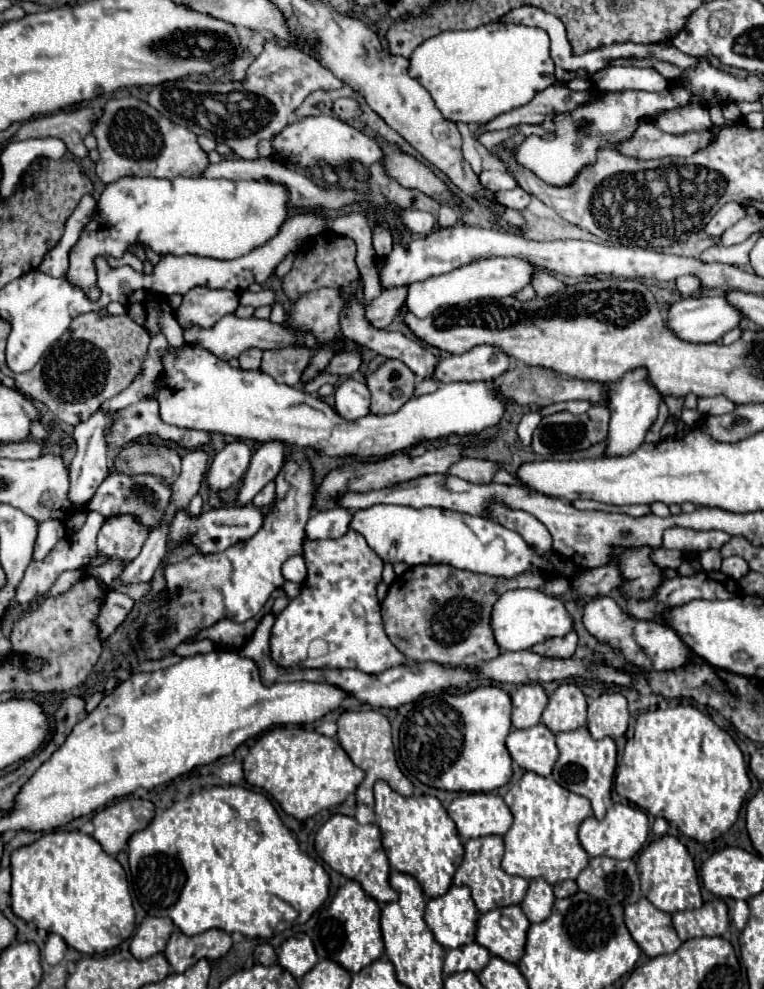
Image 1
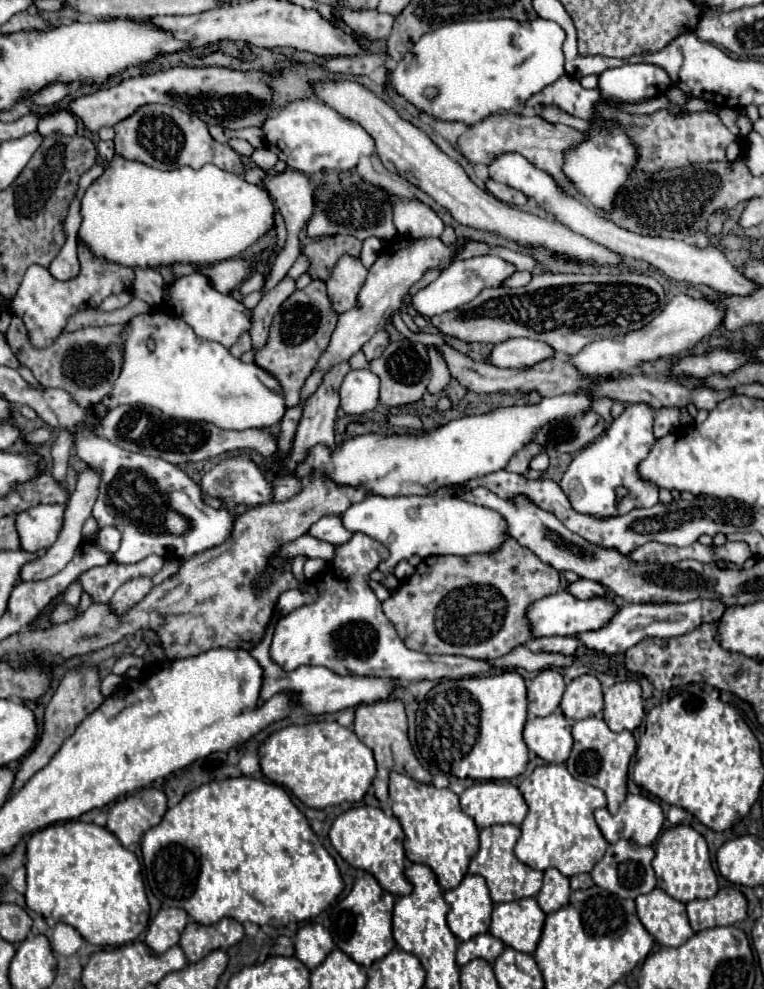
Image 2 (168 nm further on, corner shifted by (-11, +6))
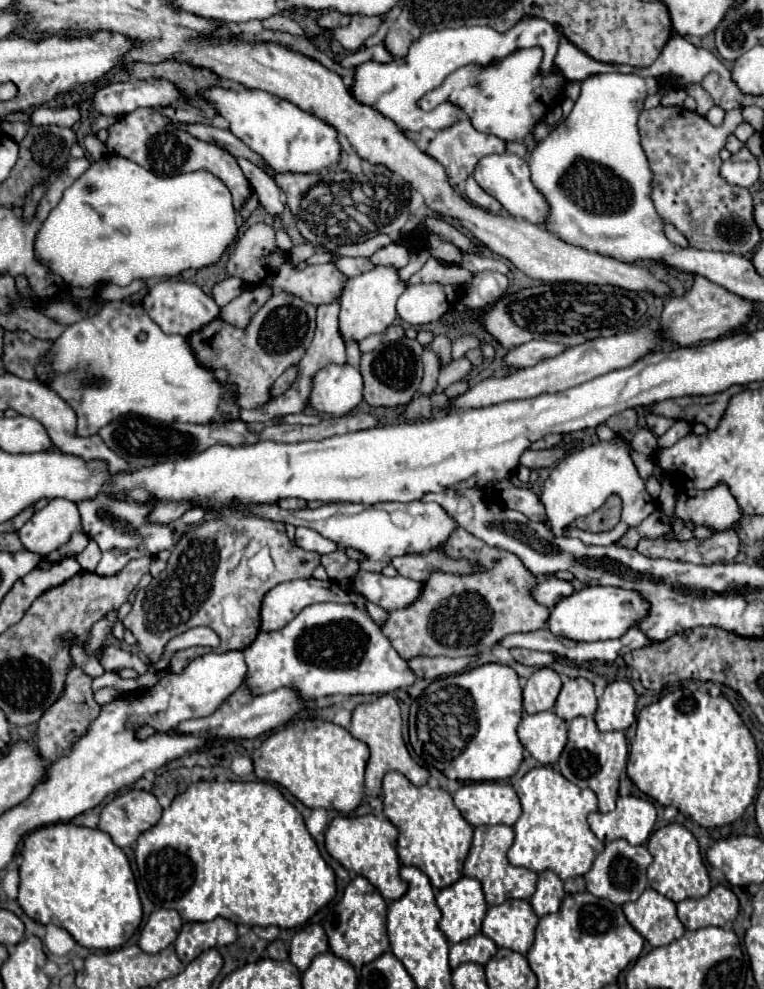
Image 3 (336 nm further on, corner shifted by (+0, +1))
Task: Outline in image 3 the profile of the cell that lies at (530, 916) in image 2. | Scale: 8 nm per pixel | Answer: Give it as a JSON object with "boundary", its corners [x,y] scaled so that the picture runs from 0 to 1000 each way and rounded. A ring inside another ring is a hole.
{"boundary":[[[669,909],[656,915],[640,917],[632,929],[632,943],[648,951],[651,958],[661,958],[677,964],[690,964],[700,949],[703,925],[692,911]]]}

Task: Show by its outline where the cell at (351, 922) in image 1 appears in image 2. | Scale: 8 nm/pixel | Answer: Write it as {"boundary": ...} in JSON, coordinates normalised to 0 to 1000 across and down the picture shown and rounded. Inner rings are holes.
{"boundary":[[[474,884],[466,888],[461,902],[440,912],[432,920],[435,934],[432,944],[437,946],[440,957],[453,963],[463,973],[482,979],[490,975],[490,971],[497,971],[510,961],[516,961],[518,950],[513,946],[513,918],[516,918],[516,906],[503,900],[495,890],[487,884]]]}

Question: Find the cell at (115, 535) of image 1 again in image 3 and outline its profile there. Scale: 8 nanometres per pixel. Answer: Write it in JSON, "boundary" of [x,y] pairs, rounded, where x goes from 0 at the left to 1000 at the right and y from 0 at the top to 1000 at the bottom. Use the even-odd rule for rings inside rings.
{"boundary":[[[116,547],[116,551],[101,561],[101,567],[109,573],[109,577],[122,577],[124,571],[132,567],[130,551],[124,551],[124,547]]]}

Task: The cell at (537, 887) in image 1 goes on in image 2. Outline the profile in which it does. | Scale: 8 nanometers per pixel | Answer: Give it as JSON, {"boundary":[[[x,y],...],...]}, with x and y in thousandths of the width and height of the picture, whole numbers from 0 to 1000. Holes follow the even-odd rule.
{"boundary":[[[717,878],[712,880],[712,896],[704,902],[702,910],[707,914],[707,918],[720,924],[728,922],[730,918],[741,916],[746,910],[746,892],[738,884],[733,884],[733,880],[728,878]]]}

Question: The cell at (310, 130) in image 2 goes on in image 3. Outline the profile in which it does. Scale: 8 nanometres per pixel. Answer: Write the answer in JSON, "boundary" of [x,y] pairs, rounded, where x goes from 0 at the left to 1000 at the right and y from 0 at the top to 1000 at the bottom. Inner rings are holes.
{"boundary":[[[289,88],[274,90],[266,96],[276,100],[284,114],[300,122],[300,132],[339,155],[360,175],[418,175],[441,169],[446,163],[446,147],[438,130],[410,114],[381,106],[381,102],[370,102],[349,92],[313,94]]]}

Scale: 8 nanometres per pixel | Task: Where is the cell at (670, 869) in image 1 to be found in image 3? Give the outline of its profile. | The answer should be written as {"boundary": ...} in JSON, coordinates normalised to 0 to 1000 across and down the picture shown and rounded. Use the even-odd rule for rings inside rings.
{"boundary":[[[876,832],[876,834],[860,838],[849,846],[847,858],[855,865],[855,873],[847,879],[849,895],[860,903],[870,905],[873,909],[878,909],[884,913],[897,911],[897,909],[915,909],[915,907],[923,907],[928,903],[931,893],[928,893],[928,885],[925,885],[925,879],[920,875],[918,862],[915,862],[912,848],[894,834]]]}

